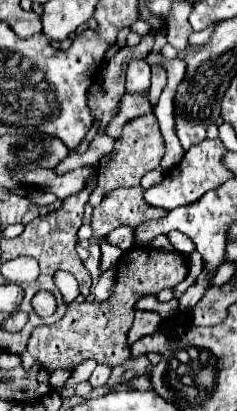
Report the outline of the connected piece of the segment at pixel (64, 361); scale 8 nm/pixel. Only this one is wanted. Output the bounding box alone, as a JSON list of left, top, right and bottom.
[29,246,189,372]

